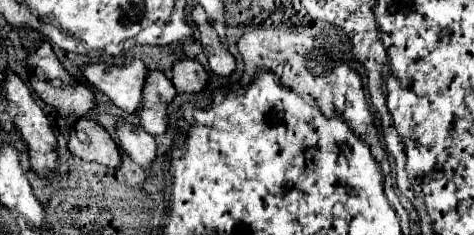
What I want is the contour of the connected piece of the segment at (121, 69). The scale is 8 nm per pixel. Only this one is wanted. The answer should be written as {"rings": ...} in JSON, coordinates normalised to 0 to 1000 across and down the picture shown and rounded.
{"rings":[[[283,255],[266,281],[228,281],[219,264],[177,272],[169,306],[186,357],[219,391],[249,460],[274,485],[287,477],[287,451],[295,443],[304,315],[312,306],[300,255]]]}

